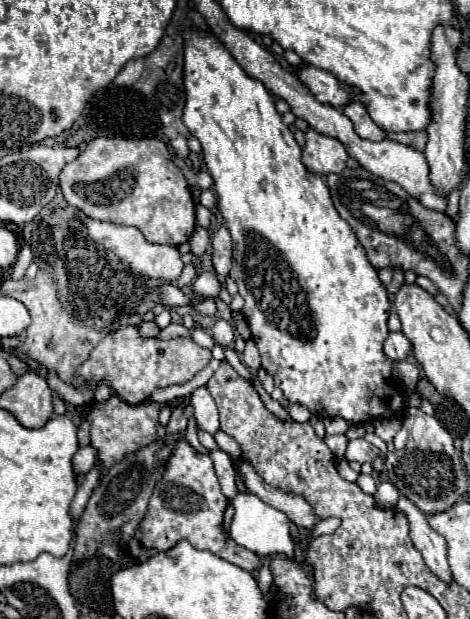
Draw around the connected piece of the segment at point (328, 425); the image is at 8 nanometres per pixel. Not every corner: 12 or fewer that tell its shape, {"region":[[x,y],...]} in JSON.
{"region":[[341,417],[325,419],[327,433],[345,433],[353,423]]}

